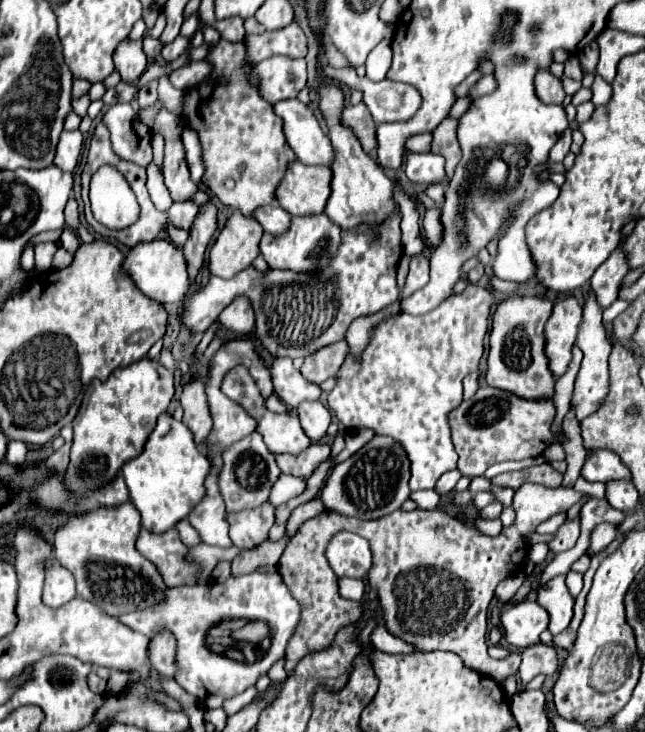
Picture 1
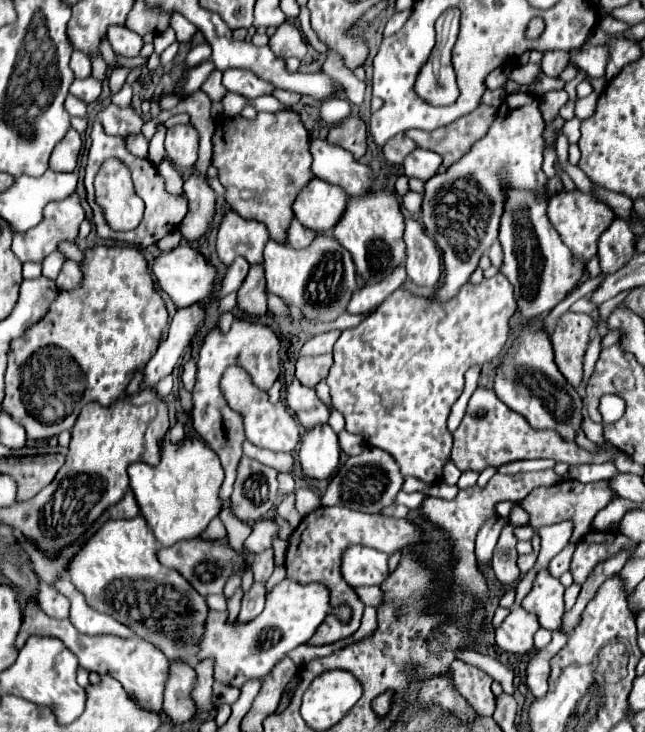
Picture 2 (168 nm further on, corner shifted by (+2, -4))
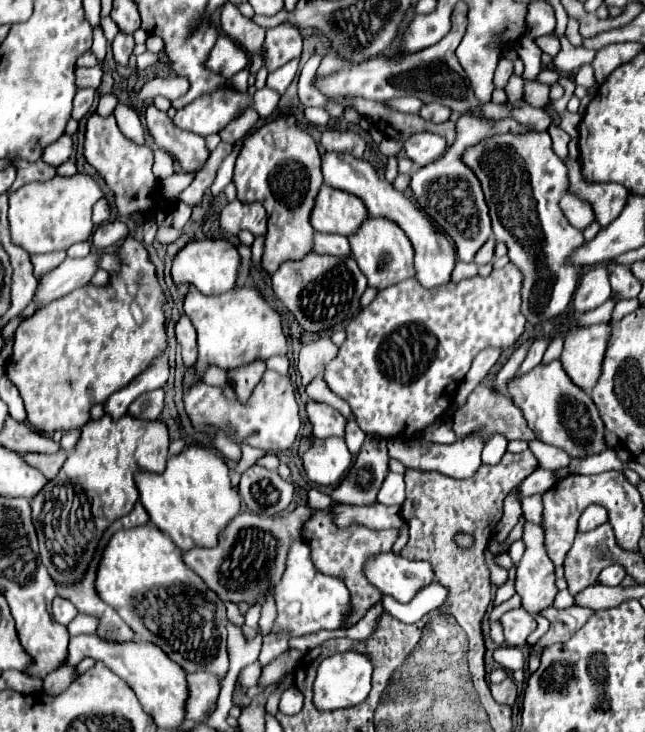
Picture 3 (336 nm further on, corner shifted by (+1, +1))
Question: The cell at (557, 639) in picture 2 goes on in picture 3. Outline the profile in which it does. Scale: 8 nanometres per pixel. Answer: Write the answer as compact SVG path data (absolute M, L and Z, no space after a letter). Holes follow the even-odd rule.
M571 606L565 610L557 610L557 608L545 610L543 616L551 622L551 628L534 645L533 652L528 658L529 672L533 673L538 669L542 652L546 647L569 640L587 622L587 618L591 614L593 614L593 610L587 610L583 606Z

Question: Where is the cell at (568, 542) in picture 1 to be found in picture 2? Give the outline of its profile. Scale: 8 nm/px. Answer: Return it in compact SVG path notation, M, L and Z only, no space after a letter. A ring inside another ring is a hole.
M568 545L564 547L548 565L548 571L554 575L554 577L560 577L562 573L568 571L570 567L570 559L572 559L572 553L574 553L574 545Z

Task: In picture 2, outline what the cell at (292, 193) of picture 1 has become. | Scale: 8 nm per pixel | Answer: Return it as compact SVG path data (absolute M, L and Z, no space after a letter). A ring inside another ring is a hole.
M314 177L296 197L294 215L312 231L332 231L346 211L348 195L342 187Z

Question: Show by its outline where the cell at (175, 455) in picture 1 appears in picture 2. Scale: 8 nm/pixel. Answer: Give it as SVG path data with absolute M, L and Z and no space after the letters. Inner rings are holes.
M186 437L178 445L166 441L158 467L134 463L130 465L128 475L140 513L162 547L172 547L178 541L202 535L208 523L222 509L220 487L224 481L224 471L218 455L210 451L210 447L206 447L206 443L200 439Z

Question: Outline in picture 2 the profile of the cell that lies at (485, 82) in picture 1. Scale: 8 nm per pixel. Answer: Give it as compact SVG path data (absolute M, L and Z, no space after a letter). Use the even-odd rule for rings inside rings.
M528 63L515 67L508 78L508 81L518 81L522 85L528 85L538 73L542 73L542 67L540 64Z

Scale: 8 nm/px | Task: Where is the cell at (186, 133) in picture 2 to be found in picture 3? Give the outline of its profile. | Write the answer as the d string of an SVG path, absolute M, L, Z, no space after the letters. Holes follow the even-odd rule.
M217 90L213 96L203 96L179 110L173 118L173 124L181 130L209 136L223 130L241 108L249 106L251 98L247 94Z

